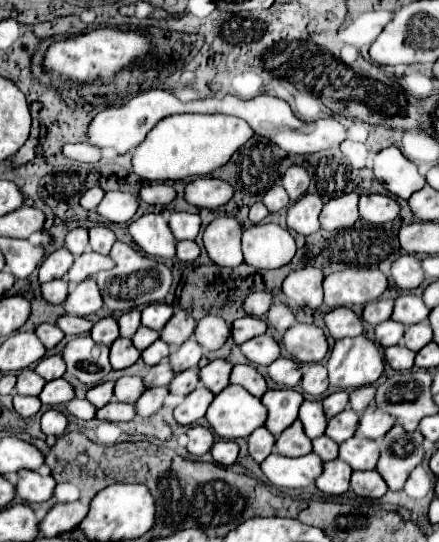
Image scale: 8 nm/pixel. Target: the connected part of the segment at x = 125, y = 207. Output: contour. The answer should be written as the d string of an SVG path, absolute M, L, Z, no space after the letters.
M108 191L100 205L96 207L96 213L102 215L106 221L112 223L126 223L134 217L138 209L138 199L130 193L122 191Z

